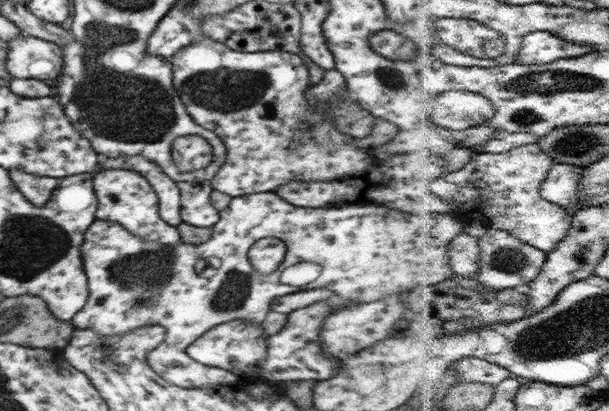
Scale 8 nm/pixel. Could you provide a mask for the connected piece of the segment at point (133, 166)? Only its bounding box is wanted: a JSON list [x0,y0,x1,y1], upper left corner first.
[99,155,182,227]

